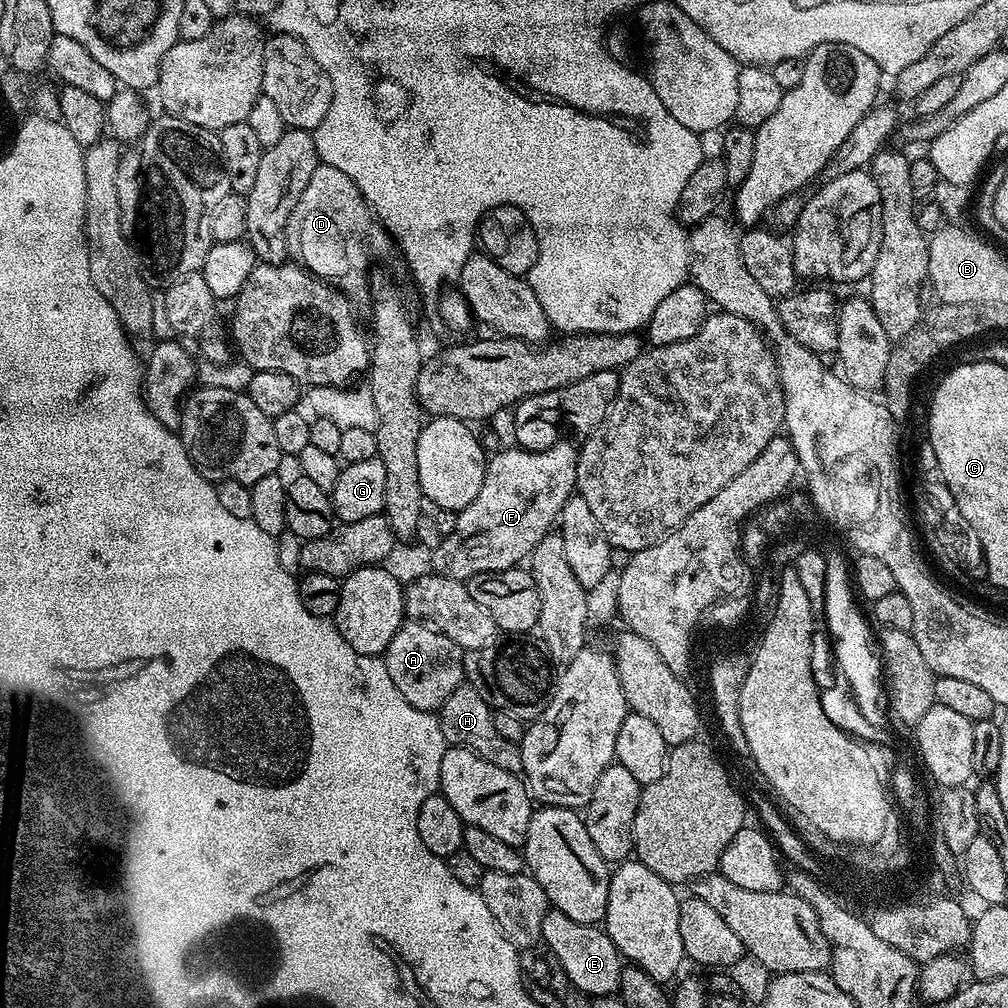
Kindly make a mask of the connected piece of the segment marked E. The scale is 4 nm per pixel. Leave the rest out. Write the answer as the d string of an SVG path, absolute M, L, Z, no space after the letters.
M549 910L542 918L542 930L540 939L543 946L552 951L551 959L558 965L559 971L568 979L568 982L583 992L589 998L597 996L611 996L619 993L620 973L622 971L622 957L620 951L614 946L614 942L608 937L603 927L594 924L583 924L574 922L574 918L566 918L566 914Z

